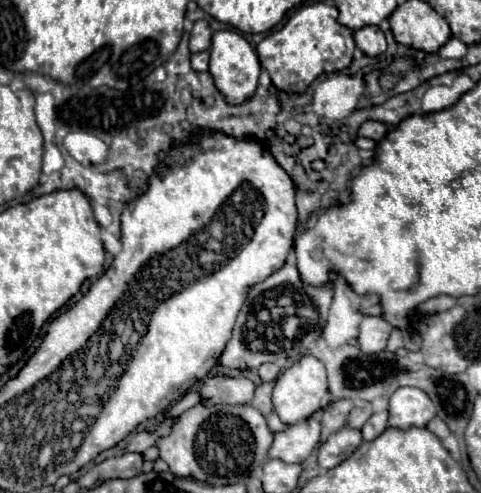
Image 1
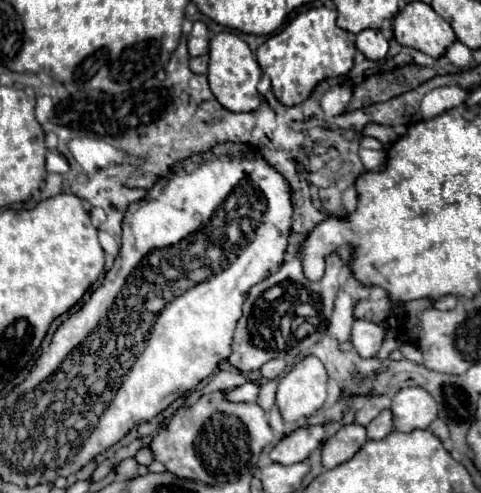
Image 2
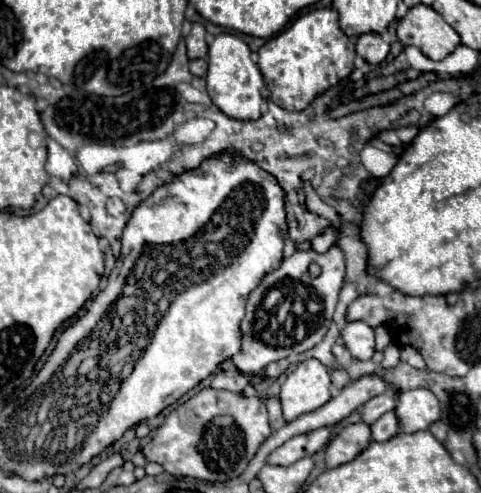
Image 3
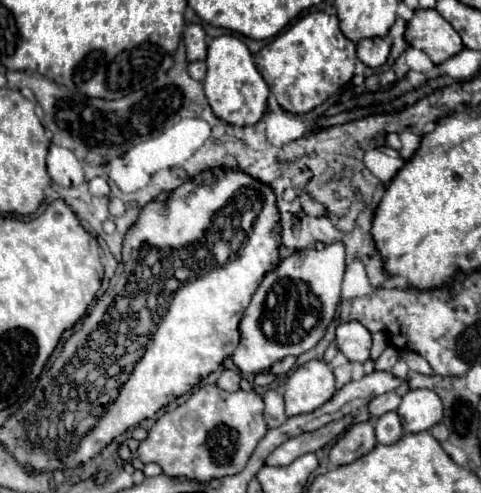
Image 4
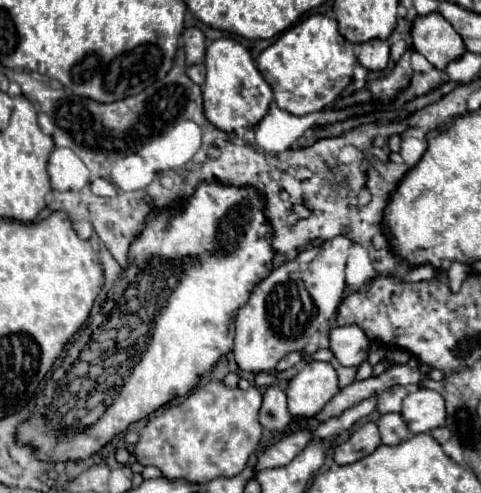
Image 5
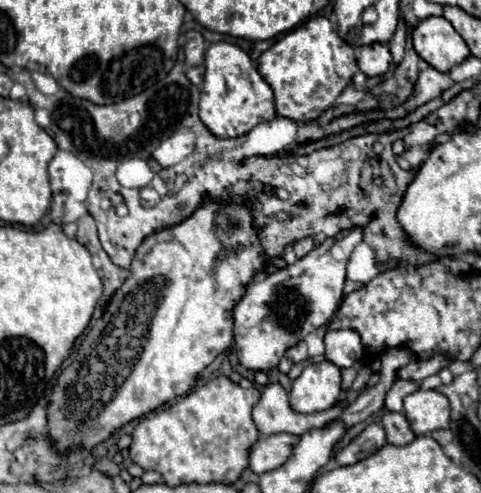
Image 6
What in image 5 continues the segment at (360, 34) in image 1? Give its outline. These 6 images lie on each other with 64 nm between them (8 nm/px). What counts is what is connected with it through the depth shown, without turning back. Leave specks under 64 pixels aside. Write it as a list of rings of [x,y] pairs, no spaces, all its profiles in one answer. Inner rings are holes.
[[[368,40],[358,46],[358,62],[368,70],[384,70],[388,56],[390,46],[384,40]]]

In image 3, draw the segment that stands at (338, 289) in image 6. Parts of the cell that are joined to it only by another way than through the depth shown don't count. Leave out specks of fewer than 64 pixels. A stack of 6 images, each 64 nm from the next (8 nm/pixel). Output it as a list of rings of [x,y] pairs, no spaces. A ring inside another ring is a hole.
[[[332,246],[324,254],[304,250],[284,258],[282,266],[264,276],[264,280],[248,296],[246,316],[240,324],[240,352],[232,356],[234,366],[244,374],[258,374],[274,360],[298,356],[316,346],[332,322],[336,300],[344,284],[344,272],[346,264],[338,246]],[[310,262],[320,264],[322,272],[318,278],[308,276]]]

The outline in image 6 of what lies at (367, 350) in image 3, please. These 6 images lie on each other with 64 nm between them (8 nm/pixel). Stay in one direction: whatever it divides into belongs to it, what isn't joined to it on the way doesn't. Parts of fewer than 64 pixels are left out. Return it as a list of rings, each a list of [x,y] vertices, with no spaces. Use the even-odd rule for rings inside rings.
[[[328,330],[324,336],[326,360],[334,362],[338,368],[350,368],[364,358],[364,344],[358,332],[348,330]]]

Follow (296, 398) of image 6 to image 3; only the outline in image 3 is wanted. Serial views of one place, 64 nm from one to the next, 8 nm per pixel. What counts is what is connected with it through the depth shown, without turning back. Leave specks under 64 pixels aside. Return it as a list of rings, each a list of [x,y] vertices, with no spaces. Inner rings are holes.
[[[308,358],[290,372],[280,390],[280,404],[286,420],[296,420],[302,414],[314,412],[330,400],[330,374],[326,366]]]

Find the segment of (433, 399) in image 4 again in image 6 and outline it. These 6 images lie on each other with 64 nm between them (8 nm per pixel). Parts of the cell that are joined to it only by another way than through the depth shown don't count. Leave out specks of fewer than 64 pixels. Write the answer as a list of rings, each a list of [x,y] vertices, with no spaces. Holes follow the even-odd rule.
[[[418,388],[404,398],[404,416],[416,434],[426,434],[438,428],[448,428],[450,406],[448,398],[436,390]]]

